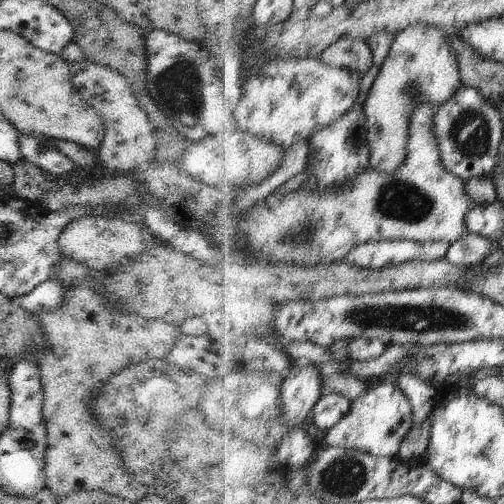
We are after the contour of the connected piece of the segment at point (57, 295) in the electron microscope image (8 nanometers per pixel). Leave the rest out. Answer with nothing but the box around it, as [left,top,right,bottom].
[12,279,67,314]

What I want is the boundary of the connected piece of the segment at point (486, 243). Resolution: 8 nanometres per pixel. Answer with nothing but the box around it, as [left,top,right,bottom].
[448,233,492,266]

